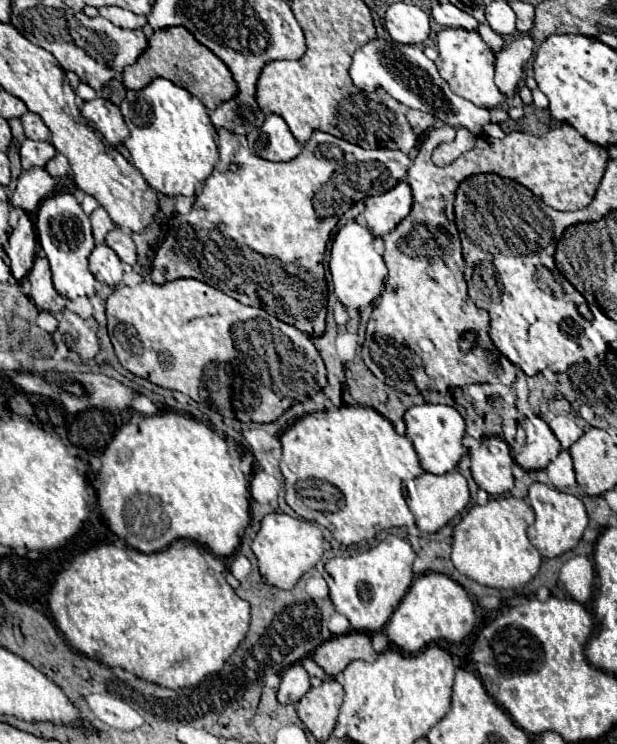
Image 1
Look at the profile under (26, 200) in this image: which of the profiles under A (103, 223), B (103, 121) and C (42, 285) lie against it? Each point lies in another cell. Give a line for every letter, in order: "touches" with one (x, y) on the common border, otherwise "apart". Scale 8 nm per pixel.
A: apart
B: apart
C: apart

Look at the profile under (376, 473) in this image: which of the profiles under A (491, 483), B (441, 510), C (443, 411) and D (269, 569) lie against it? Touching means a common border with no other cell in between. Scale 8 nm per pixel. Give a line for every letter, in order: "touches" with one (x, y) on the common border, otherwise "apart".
A: apart
B: touches (405, 496)
C: touches (416, 452)
D: touches (313, 521)

